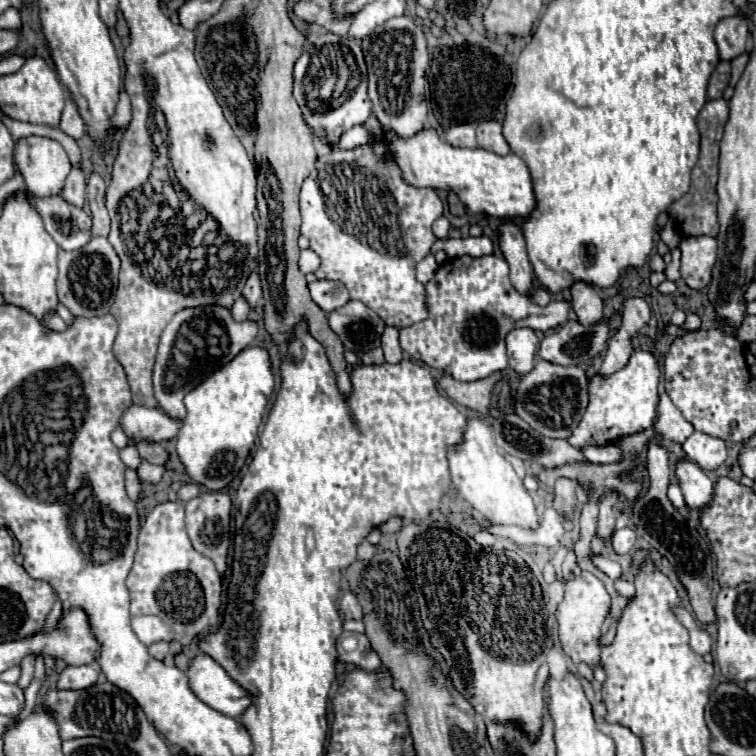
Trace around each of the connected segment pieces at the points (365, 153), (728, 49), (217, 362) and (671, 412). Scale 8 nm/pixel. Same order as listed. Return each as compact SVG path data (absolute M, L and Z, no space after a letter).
M370 115L368 121L364 121L362 125L372 135L372 143L360 145L350 151L338 149L320 155L316 161L316 169L304 179L300 191L302 235L308 237L310 249L322 259L322 265L316 271L318 279L344 283L350 291L350 299L358 299L368 305L388 327L404 329L428 317L426 289L416 279L416 265L430 253L430 247L436 241L432 233L432 223L442 215L442 201L436 189L418 189L402 179L402 173L388 151L388 129L374 115Z
M734 15L722 19L714 31L714 41L720 51L720 59L732 61L734 57L746 53L746 39L748 39L748 17Z
M206 305L206 307L192 307L192 309L180 309L168 327L162 333L156 365L154 365L154 395L158 399L158 407L168 413L172 419L184 419L186 407L182 403L184 395L192 391L196 385L200 385L208 377L236 357L242 349L246 349L254 337L258 335L256 321L234 321L228 307L220 305Z
M664 393L664 395L660 395L658 419L654 423L654 431L666 439L684 443L694 433L694 427L682 417L682 413L676 409L676 405L670 401L670 397Z

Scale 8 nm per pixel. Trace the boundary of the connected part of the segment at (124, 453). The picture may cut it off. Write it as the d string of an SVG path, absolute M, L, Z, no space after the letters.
M128 443L128 447L120 451L120 459L124 461L124 465L126 465L128 469L136 469L136 467L140 465L140 457L138 457L136 445L134 445L134 443Z

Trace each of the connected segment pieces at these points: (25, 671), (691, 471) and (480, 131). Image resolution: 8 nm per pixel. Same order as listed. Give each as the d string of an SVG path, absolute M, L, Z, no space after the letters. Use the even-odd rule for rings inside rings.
M28 655L22 663L20 663L20 669L22 669L22 675L20 675L20 681L18 681L18 687L26 689L32 681L32 675L34 675L34 657Z
M680 459L676 463L676 479L684 493L688 507L700 509L712 499L714 483L708 477L708 473L702 471L696 463L692 463L688 459Z
M498 121L478 123L476 135L478 135L478 145L482 149L494 151L498 155L508 155L510 153L510 145L502 135L502 123L498 123Z

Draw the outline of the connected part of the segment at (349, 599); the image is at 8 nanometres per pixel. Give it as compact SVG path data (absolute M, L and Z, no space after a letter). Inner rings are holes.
M346 591L344 597L340 599L340 611L344 613L346 619L356 619L356 621L362 619L362 607L356 601L356 597L354 597L352 591Z

